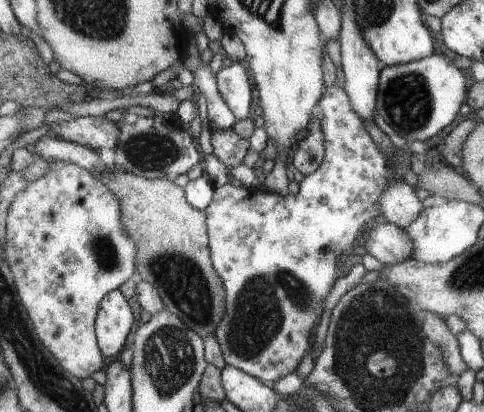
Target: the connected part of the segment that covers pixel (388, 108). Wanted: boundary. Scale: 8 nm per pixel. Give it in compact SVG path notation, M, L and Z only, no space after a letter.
M434 53L407 63L383 66L380 78L377 80L377 88L375 102L377 113L398 136L404 138L407 144L414 140L424 141L426 138L434 136L436 132L440 132L444 126L448 126L454 120L460 104L464 102L464 96L467 95L464 72L460 68L456 68L446 56Z

